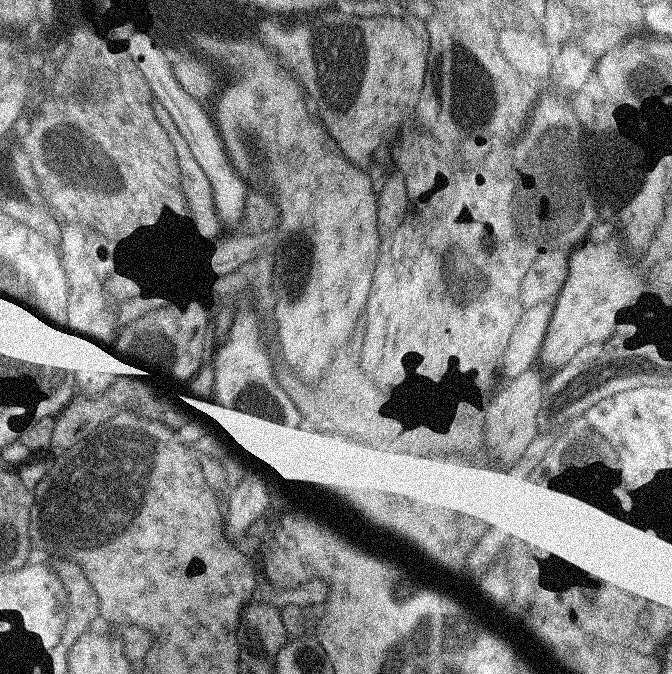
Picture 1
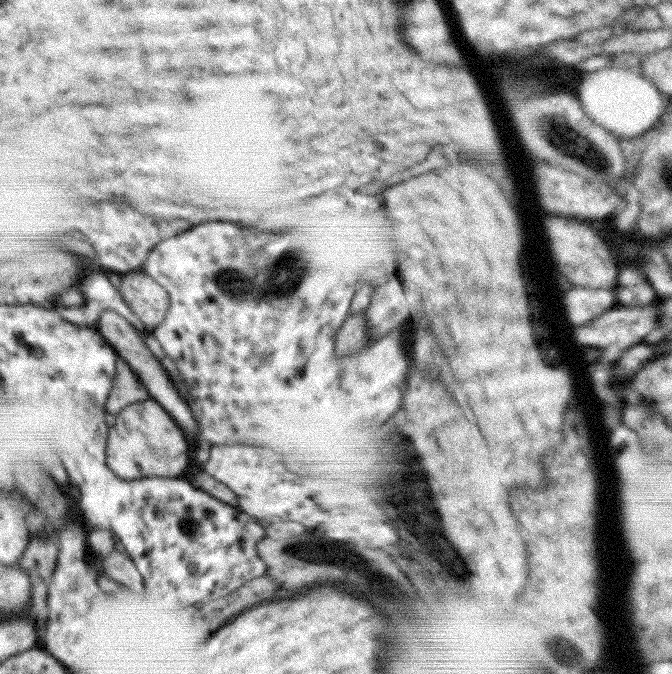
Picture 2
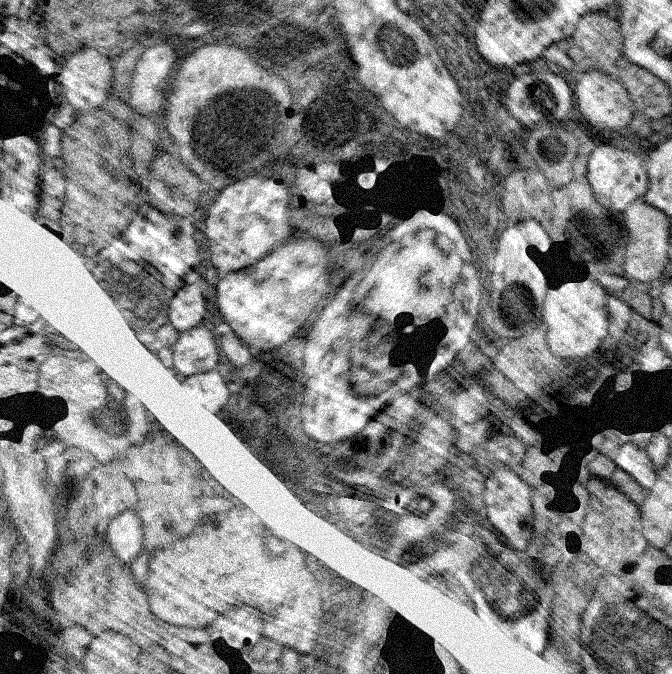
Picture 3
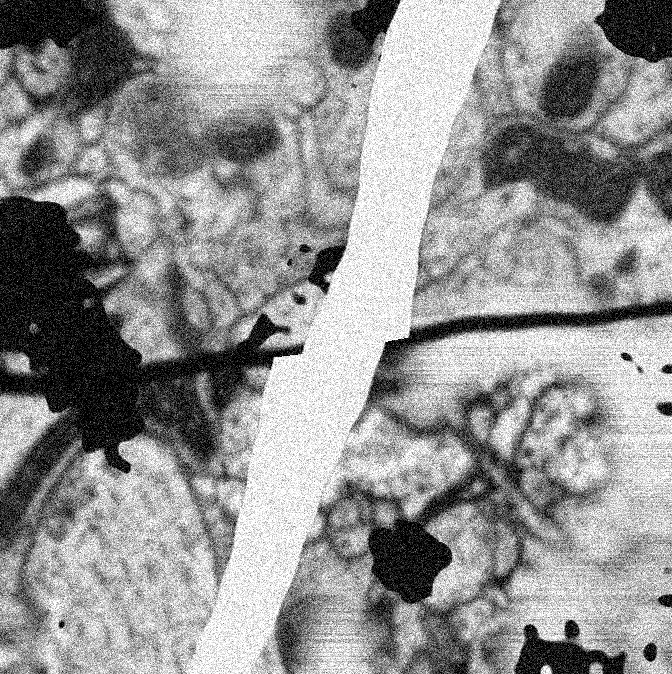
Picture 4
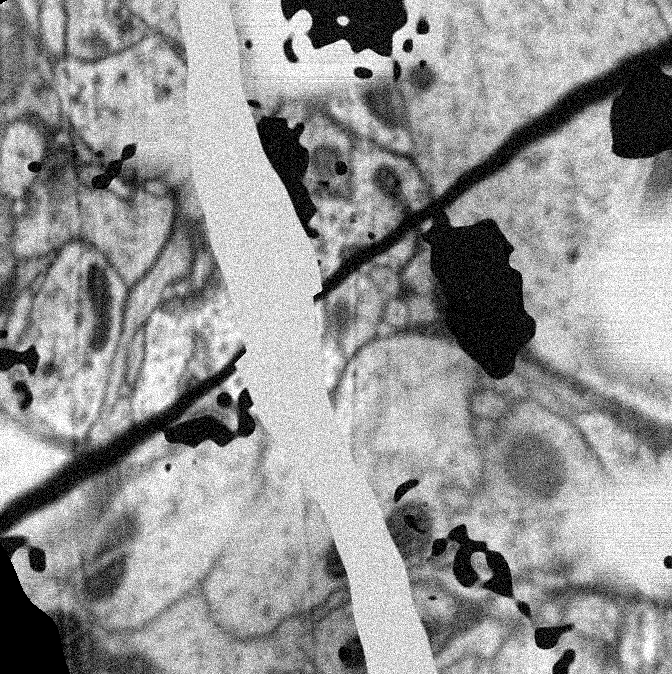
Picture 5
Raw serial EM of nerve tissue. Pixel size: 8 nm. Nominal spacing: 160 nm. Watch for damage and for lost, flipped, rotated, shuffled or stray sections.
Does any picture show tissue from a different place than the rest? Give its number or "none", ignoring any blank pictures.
3

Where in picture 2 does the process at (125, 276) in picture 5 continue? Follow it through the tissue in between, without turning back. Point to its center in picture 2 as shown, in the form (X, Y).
(147, 442)

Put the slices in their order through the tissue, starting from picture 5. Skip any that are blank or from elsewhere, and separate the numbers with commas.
5, 2, 4, 1

